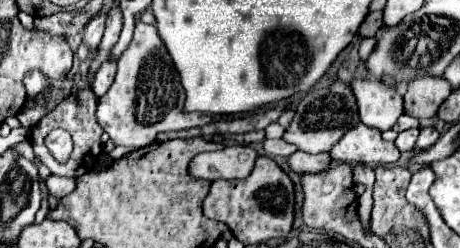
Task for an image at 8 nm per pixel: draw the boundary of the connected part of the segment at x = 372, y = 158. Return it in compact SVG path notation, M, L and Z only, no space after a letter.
M358 124L350 128L342 140L330 150L332 160L348 164L368 164L368 166L388 166L396 164L400 152L394 142L386 142L378 130Z

